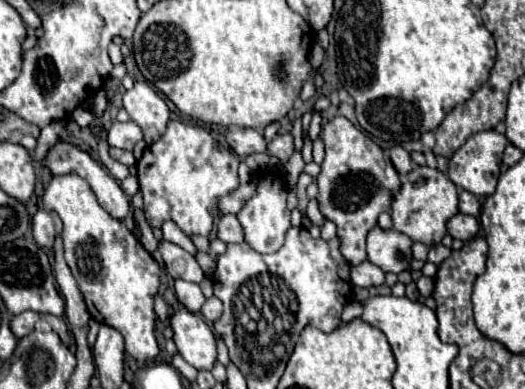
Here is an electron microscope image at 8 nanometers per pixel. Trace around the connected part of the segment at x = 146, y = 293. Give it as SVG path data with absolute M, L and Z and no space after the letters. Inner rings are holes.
M71 175L53 177L43 193L43 205L47 211L55 211L63 221L63 245L65 251L71 251L71 259L67 261L71 273L85 297L85 305L89 315L113 329L117 329L125 339L125 351L137 359L139 363L149 363L159 355L159 345L155 339L155 311L153 311L153 297L159 289L159 265L157 261L143 249L139 239L117 219L113 219L95 199L95 193L87 185L85 179Z

